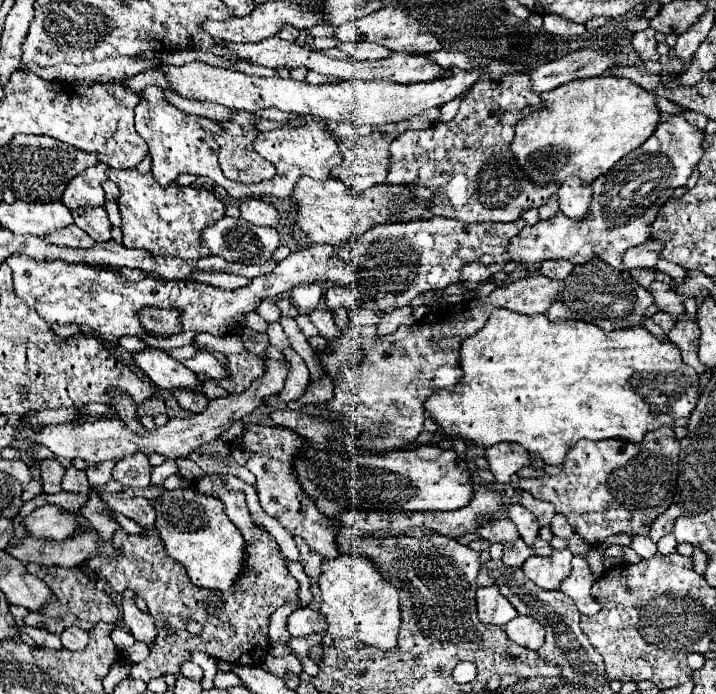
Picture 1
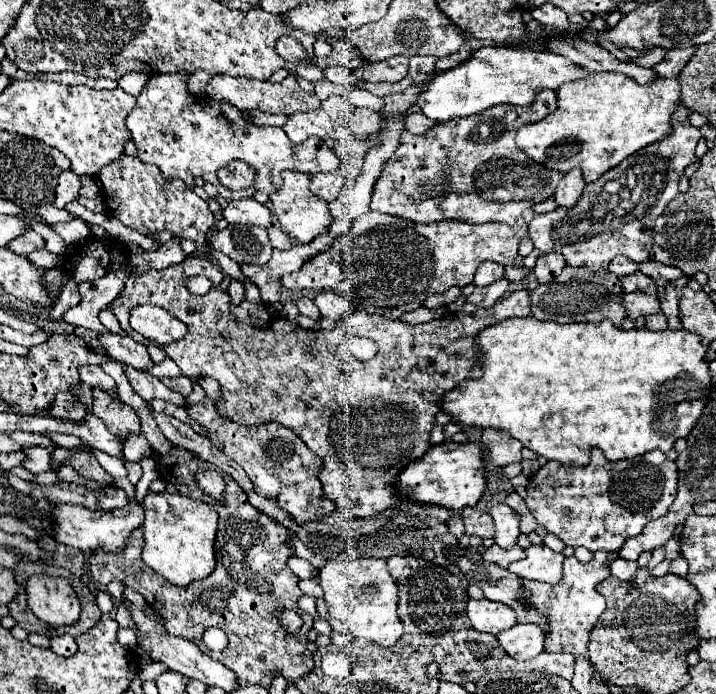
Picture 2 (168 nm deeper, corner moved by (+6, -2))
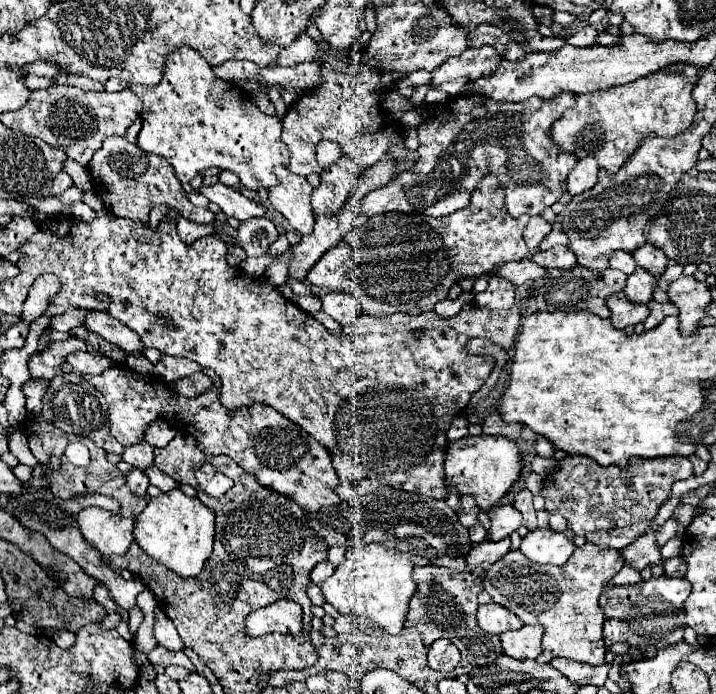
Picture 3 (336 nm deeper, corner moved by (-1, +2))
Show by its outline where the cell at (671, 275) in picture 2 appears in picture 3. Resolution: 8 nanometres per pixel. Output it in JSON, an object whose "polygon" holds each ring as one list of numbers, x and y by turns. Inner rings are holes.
{"polygon":[[646,243,646,247,642,245,642,249,636,249,632,255,634,255,638,267,644,267,646,271,654,273,656,277,662,275,662,271,666,269,666,263,668,263,668,257,662,251,658,251,656,247,652,247,650,243]]}

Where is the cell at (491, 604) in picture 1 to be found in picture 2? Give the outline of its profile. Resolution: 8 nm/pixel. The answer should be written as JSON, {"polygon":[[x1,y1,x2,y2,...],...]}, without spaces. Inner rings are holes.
{"polygon":[[469,599,467,617,471,619,471,625,477,631,485,631,485,633,493,633,493,635,497,635,499,631,505,631,517,623,517,615,511,607,489,601,489,599,481,599,481,601]]}

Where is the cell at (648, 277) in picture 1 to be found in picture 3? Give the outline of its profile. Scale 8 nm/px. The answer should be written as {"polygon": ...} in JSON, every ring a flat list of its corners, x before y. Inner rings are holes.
{"polygon":[[638,267,626,283,626,297,634,303,648,303,652,299,652,291,656,287,656,277,652,273,648,273,646,269]]}

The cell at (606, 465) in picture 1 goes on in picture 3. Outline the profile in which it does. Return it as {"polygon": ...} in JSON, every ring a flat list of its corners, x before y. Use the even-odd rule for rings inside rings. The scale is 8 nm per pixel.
{"polygon":[[564,457,558,461,558,469,544,477,540,495,546,501,548,513,560,513,574,535,586,537,596,547,624,549,646,533,658,509,670,497,670,489,676,481,692,475,692,463,678,457,662,459,630,459,626,469,616,465,602,467,588,457]]}

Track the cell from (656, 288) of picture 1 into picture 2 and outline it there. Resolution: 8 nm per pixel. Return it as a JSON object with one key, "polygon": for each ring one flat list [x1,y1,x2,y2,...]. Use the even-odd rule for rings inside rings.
{"polygon":[[625,293,623,295,623,307,627,311,629,319,639,319,645,315,651,315,659,311,657,295,639,295,639,293]]}

